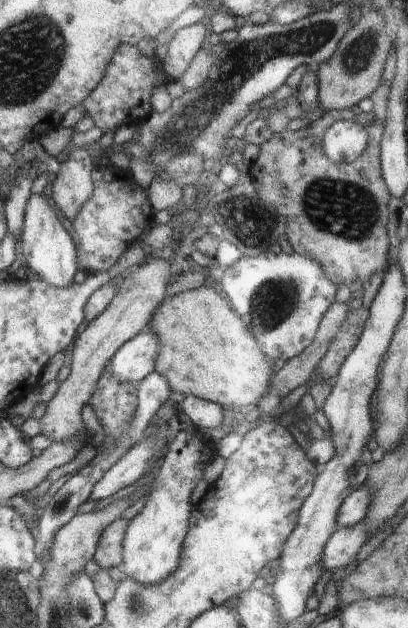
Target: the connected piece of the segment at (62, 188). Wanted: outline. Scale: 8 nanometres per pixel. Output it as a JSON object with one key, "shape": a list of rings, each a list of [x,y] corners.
{"shape":[[[119,127],[105,132],[98,142],[73,148],[60,166],[59,173],[53,176],[50,198],[70,221],[92,195],[93,154],[95,151],[106,152],[115,145],[113,136]]]}

